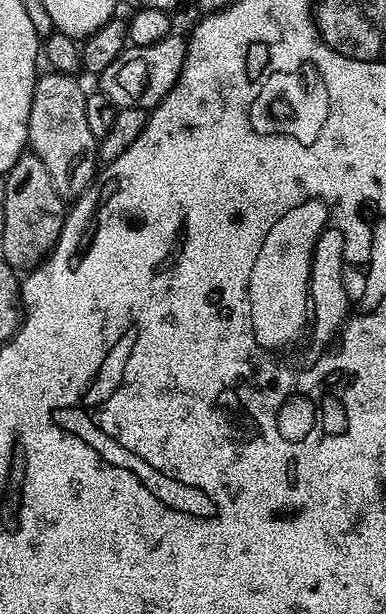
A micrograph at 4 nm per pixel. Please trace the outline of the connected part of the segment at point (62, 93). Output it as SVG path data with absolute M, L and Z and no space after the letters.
M49 70L49 75L41 74L34 85L34 97L30 101L30 117L28 118L28 141L31 152L42 158L46 169L50 170L51 183L59 194L72 199L83 194L85 188L95 179L96 163L98 164L98 139L90 133L90 125L86 125L86 91L80 88L78 78Z

